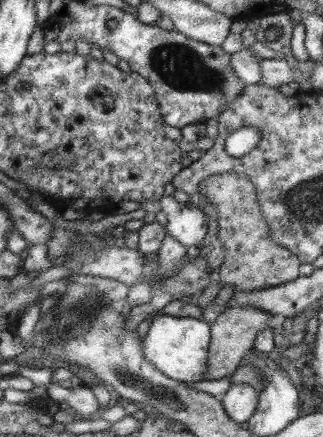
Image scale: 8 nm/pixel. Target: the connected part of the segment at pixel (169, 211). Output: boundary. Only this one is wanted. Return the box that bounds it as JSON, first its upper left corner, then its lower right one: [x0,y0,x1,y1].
[158,196,207,248]

